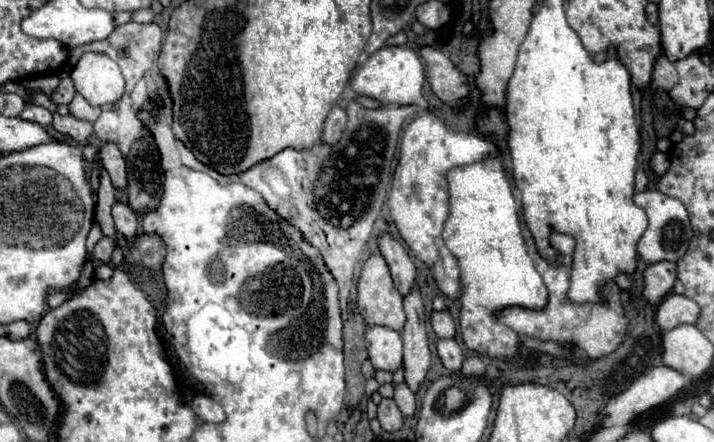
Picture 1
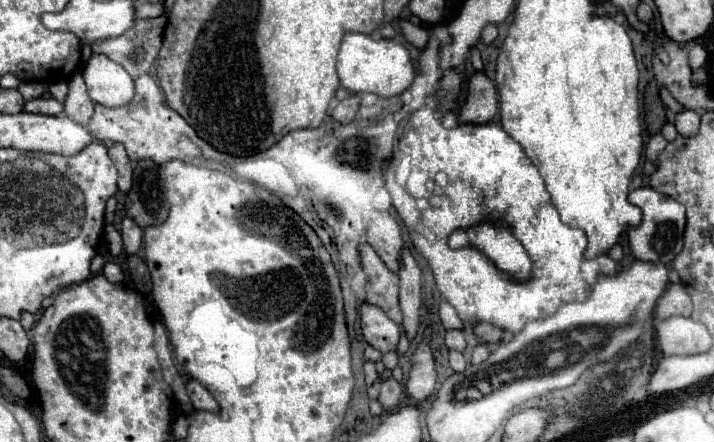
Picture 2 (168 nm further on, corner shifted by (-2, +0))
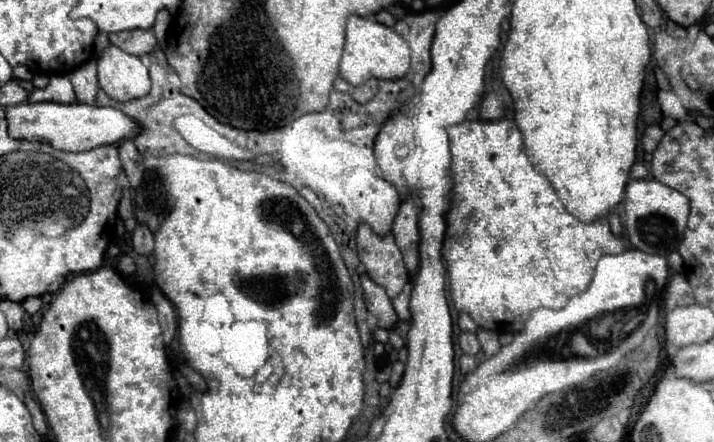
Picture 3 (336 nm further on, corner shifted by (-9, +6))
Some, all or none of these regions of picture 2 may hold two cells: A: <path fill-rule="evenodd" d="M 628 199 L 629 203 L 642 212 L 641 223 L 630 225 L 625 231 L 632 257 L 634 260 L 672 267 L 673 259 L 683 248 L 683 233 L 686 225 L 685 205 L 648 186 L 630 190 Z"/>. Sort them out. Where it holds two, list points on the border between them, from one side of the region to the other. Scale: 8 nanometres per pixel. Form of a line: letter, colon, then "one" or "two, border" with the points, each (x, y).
A: one

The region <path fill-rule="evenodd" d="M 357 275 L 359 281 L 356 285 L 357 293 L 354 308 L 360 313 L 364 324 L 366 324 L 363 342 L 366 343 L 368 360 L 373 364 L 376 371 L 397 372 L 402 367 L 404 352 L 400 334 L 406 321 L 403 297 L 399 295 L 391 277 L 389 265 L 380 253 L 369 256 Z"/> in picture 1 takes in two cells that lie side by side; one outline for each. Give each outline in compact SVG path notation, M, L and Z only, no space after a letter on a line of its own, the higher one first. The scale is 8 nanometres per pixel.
M380 253L372 254L362 264L357 275L359 276L359 281L356 285L357 293L354 308L362 316L366 327L384 326L401 333L406 321L403 297L399 295L395 283L393 282L385 257Z
M384 326L366 327L364 343L368 360L376 371L397 372L403 363L401 334Z

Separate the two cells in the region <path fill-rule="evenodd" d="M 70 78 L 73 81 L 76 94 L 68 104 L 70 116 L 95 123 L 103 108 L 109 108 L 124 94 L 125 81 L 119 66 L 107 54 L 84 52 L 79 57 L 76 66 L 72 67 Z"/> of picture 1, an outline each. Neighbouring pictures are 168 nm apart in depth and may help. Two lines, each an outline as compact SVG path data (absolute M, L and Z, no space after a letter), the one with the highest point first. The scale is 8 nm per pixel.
M84 52L72 67L70 78L76 93L91 106L109 108L124 94L123 73L107 54Z
M76 93L73 97L73 101L68 104L70 116L79 118L79 120L85 120L87 122L95 123L102 111L102 107L91 106L83 96Z

